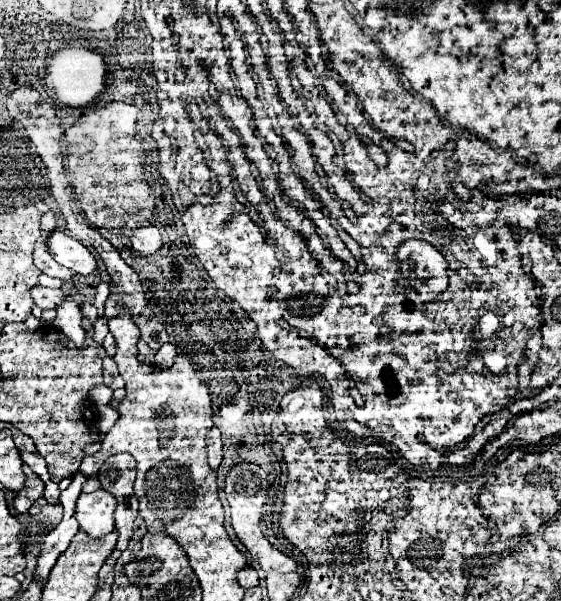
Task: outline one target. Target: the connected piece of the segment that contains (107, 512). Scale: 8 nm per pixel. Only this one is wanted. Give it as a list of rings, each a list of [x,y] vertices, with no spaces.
[[[103,489],[81,493],[77,499],[77,521],[91,537],[105,537],[115,529],[115,497]]]

